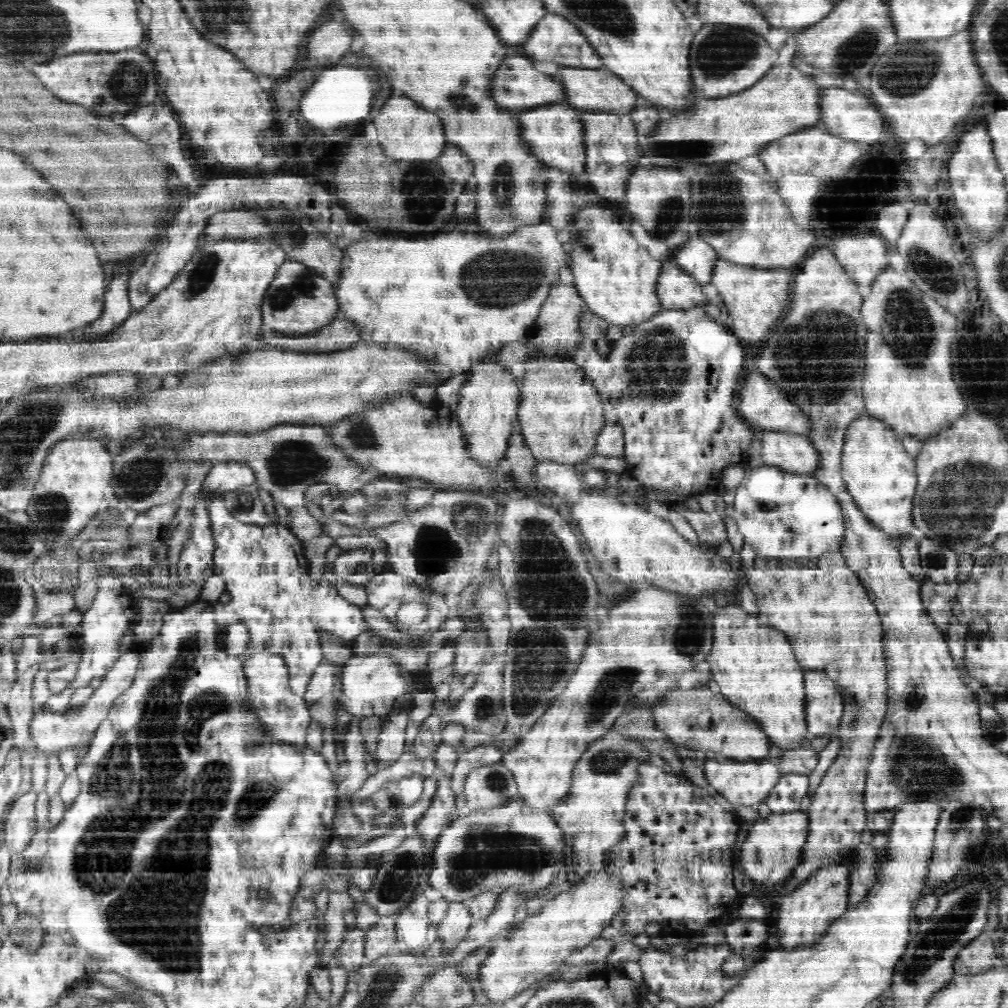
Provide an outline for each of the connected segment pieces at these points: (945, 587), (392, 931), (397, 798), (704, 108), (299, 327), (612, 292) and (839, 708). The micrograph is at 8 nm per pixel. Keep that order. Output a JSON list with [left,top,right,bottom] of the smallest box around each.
[[922,582,958,630],[365,916,399,963],[381,772,427,809],[644,56,825,168],[262,260,341,337],[569,207,665,326],[806,672,845,739]]

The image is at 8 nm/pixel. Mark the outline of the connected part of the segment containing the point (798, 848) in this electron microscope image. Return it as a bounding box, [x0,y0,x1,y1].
[742,809,810,886]

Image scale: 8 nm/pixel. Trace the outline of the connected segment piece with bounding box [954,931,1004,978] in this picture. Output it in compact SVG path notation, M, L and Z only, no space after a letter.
M984 931L981 936L982 938L976 938L966 950L962 950L962 954L954 962L957 976L972 978L980 976L992 968L1004 966L1002 958L996 952L996 944L994 944L991 932Z

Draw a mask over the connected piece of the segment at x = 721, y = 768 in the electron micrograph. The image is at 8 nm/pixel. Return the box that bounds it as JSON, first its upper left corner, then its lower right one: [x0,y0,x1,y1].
[705,757,783,808]

